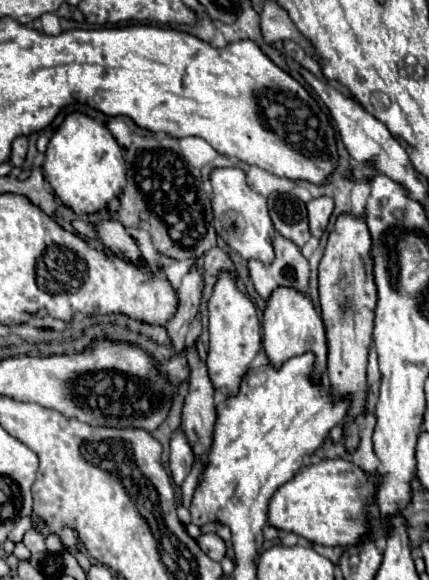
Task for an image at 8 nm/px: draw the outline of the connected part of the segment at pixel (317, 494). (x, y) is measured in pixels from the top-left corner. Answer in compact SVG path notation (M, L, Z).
M342 458L304 466L272 496L268 506L268 524L284 532L300 534L306 540L322 546L358 546L362 538L376 534L378 524L382 534L386 536L392 530L392 524L390 520L382 520L380 516L376 504L378 484L378 474L366 474L362 468Z

